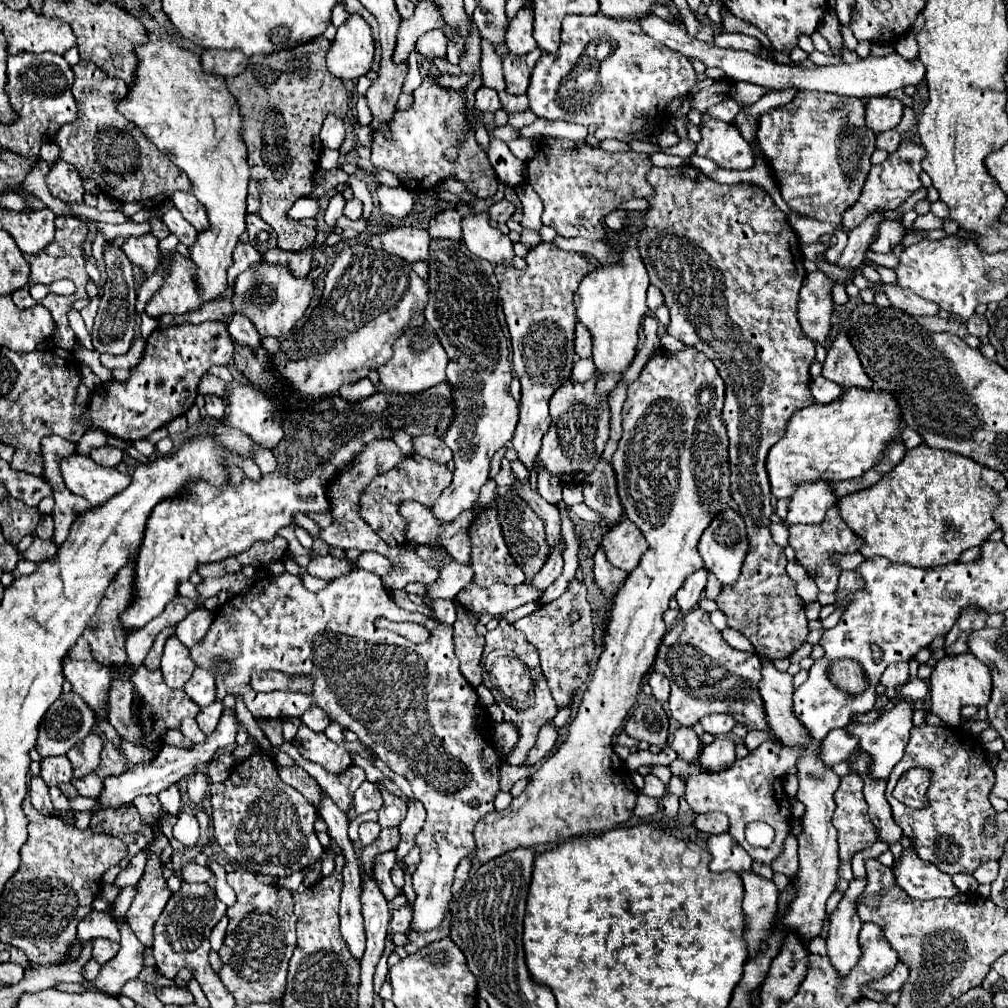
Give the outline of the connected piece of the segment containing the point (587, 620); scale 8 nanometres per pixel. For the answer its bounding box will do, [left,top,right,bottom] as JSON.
[515,579,595,709]

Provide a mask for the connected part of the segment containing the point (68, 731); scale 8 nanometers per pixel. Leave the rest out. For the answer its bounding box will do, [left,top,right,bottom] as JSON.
[37,695,95,759]

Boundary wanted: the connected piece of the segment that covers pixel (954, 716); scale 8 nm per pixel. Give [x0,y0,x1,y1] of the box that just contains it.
[930,653,991,727]

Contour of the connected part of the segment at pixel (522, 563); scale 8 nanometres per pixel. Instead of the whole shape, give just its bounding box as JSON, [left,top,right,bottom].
[497,493,549,581]

